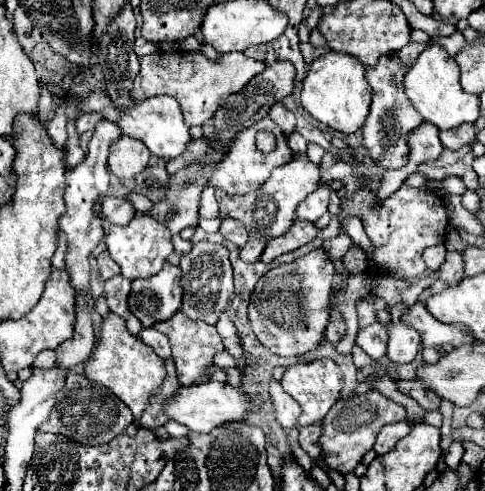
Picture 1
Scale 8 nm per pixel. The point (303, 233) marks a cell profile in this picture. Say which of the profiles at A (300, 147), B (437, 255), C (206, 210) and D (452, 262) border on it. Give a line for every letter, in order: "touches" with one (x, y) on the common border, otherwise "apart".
A: apart
B: apart
C: apart
D: apart

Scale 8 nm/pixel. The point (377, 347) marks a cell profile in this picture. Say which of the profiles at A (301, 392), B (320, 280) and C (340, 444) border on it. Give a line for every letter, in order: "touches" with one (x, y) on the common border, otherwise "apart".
A: apart
B: apart
C: apart

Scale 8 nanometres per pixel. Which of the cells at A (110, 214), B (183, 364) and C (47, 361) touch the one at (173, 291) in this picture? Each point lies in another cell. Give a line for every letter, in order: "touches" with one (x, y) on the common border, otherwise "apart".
A: apart
B: touches (165, 319)
C: apart

